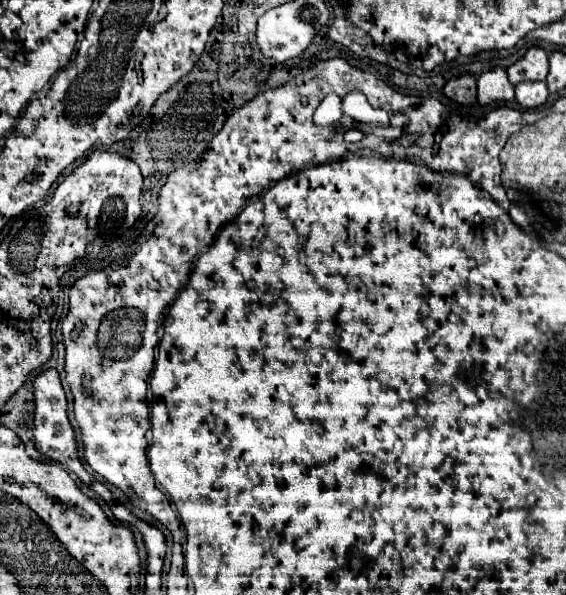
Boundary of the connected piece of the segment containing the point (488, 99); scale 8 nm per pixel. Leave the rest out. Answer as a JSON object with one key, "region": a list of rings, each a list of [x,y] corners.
{"region":[[[496,66],[488,72],[482,72],[478,78],[478,102],[482,106],[494,102],[510,102],[514,100],[514,86],[510,84],[506,70]]]}

